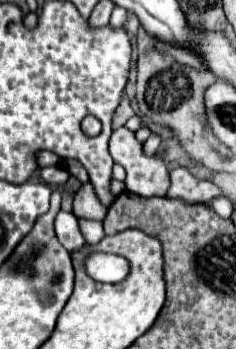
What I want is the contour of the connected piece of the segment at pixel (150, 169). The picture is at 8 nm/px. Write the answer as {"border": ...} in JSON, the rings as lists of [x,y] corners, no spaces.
{"border":[[[117,128],[111,136],[111,156],[117,164],[121,164],[126,171],[131,171],[131,186],[127,185],[126,190],[139,194],[145,198],[154,196],[164,197],[167,194],[167,188],[169,188],[169,170],[165,166],[165,162],[157,156],[145,156],[143,154],[143,144],[135,140],[135,134],[127,128]]]}

